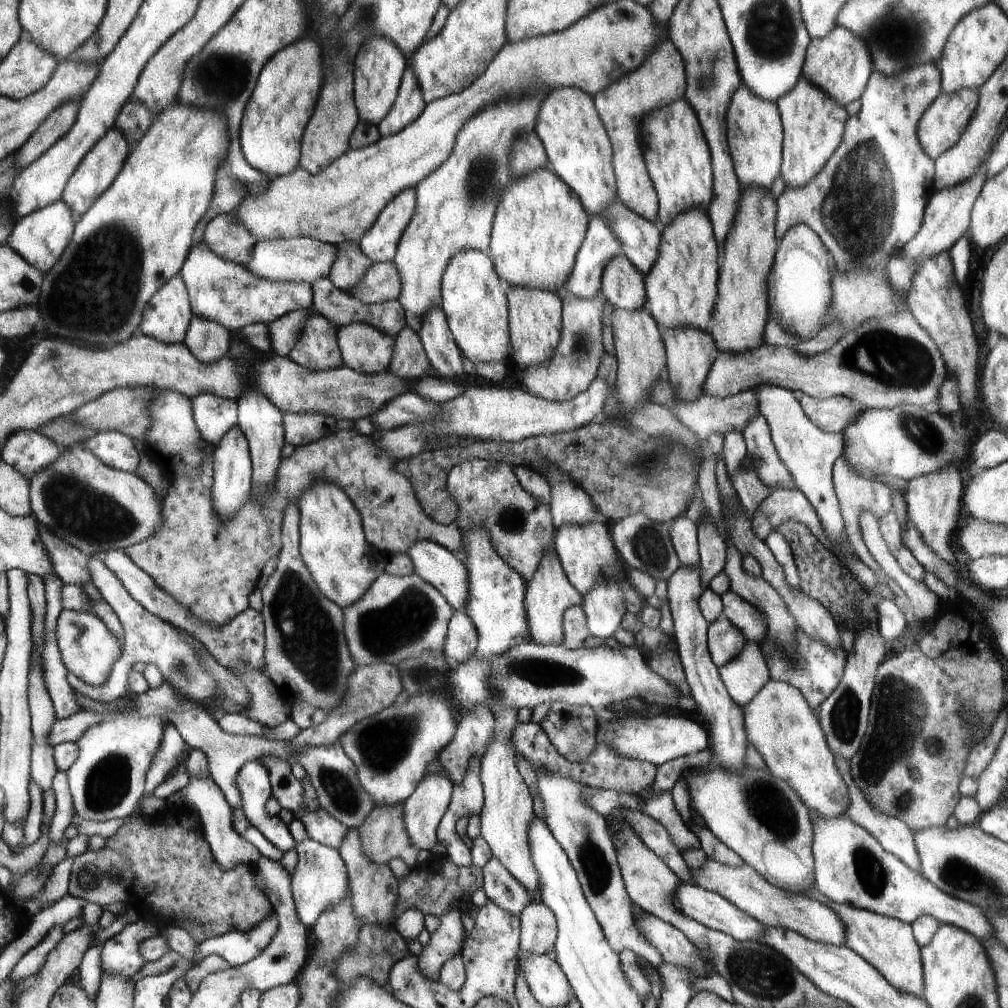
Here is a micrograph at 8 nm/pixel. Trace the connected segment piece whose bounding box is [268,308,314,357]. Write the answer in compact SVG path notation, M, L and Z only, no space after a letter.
M312 308L292 311L268 325L271 348L276 354L288 357L304 328L307 316L313 312Z

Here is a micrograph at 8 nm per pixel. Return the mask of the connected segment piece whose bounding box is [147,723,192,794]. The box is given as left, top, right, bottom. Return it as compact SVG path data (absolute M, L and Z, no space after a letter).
M174 723L166 727L166 734L163 740L163 747L157 754L147 778L147 793L154 794L156 788L168 782L180 765L189 762L192 752L190 743L177 729Z

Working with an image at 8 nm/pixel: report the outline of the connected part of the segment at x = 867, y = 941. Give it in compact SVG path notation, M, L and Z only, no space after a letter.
M812 886L804 894L813 899L819 899L821 903L831 907L839 915L847 931L845 944L856 951L856 954L863 955L889 983L902 993L918 998L923 996L926 979L923 975L922 948L915 938L914 928L911 925L888 915L864 910L862 907L832 902L832 899L827 899L820 894L815 886Z

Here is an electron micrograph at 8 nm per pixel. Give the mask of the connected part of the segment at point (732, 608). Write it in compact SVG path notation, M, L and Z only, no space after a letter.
M731 590L722 593L721 599L723 615L740 630L748 643L761 644L765 641L767 621L757 607Z

